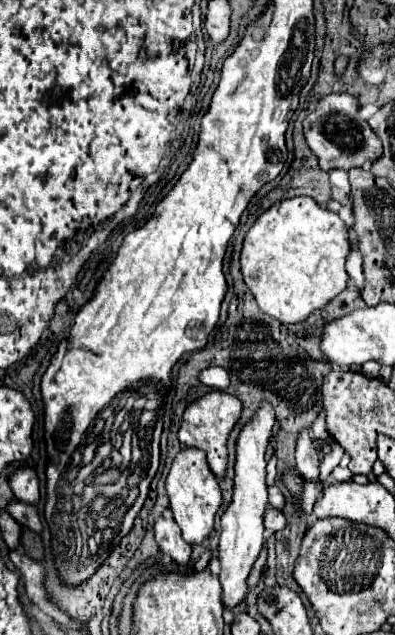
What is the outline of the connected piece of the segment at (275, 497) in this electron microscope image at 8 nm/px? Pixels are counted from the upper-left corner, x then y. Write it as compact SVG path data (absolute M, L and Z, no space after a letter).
M276 484L268 488L268 494L270 494L270 506L272 506L272 508L282 510L282 508L284 508L284 504L286 504L286 500L284 500L284 494L278 490L278 486L276 486Z

